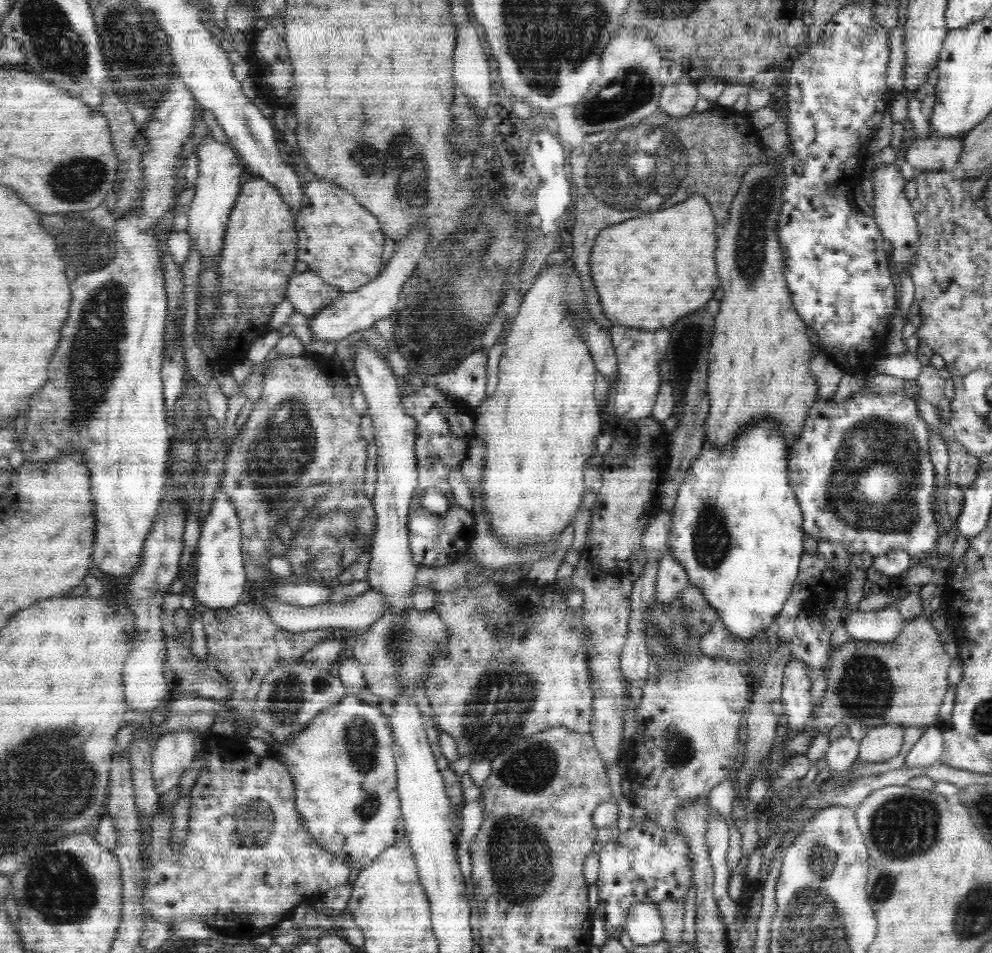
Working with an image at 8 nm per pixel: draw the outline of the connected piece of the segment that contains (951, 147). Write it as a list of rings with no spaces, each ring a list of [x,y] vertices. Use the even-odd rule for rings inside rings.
[[[964,136],[914,140],[906,148],[905,160],[922,172],[950,171],[962,154],[963,142]]]

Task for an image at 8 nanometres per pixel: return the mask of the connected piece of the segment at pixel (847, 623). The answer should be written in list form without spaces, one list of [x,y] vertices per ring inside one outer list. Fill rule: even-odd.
[[[886,606],[873,611],[854,611],[842,620],[842,625],[854,640],[890,642],[900,634],[905,622],[898,606]]]

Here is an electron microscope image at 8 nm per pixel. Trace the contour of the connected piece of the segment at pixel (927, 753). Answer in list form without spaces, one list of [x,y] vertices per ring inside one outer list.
[[[933,724],[926,728],[917,746],[905,757],[905,768],[922,768],[940,762],[943,753],[943,735],[939,725]]]

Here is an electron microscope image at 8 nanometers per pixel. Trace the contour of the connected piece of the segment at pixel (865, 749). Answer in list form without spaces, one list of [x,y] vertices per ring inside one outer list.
[[[884,725],[869,728],[859,744],[859,758],[863,762],[886,762],[902,750],[905,728]]]

